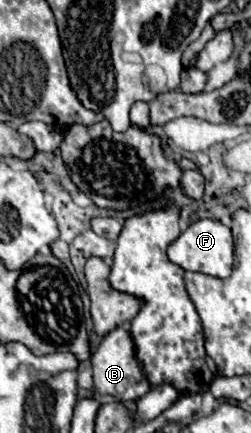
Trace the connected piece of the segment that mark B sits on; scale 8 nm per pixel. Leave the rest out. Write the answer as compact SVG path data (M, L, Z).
M116 327L102 339L100 347L92 355L92 379L94 379L96 393L110 395L120 403L140 399L142 395L146 395L150 391L150 385L148 385L138 361L134 359L134 343L126 329Z

